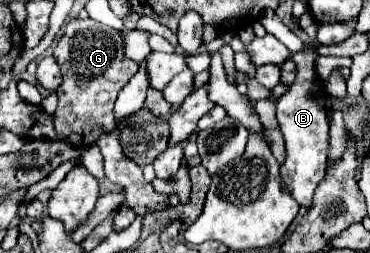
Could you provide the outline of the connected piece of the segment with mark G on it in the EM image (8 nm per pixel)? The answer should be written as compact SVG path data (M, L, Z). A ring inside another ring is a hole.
M71 19L65 25L65 33L59 39L53 57L61 65L63 83L57 89L59 105L55 111L55 131L61 141L67 141L79 149L93 145L99 135L115 129L113 105L119 91L137 73L139 63L123 55L121 31L97 23L93 19Z

